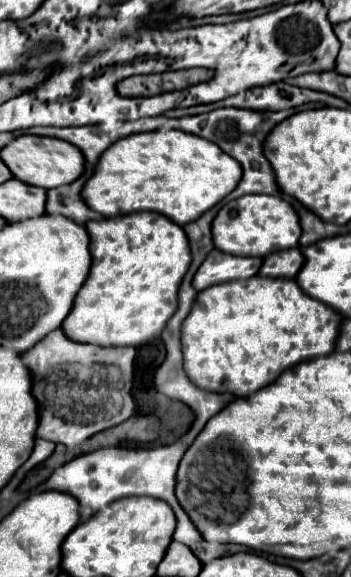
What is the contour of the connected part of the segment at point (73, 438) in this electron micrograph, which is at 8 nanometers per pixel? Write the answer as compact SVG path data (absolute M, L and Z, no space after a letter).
M57 329L55 333L49 333L43 341L39 341L21 357L33 375L33 395L39 403L37 437L41 439L75 447L81 445L85 439L93 437L95 433L127 421L137 411L135 401L131 397L135 347L97 347L89 343L77 343L69 339L63 333L63 329Z

